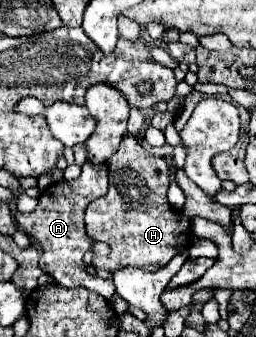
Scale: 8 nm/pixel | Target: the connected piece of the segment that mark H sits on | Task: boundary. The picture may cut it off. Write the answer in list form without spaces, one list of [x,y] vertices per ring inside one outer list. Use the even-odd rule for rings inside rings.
[[[127,136],[107,162],[107,168],[109,192],[105,198],[91,202],[85,212],[87,236],[111,246],[111,256],[107,262],[111,272],[119,266],[133,266],[147,272],[167,266],[165,260],[169,260],[173,252],[181,252],[181,246],[187,248],[191,236],[191,220],[167,202],[167,188],[171,184],[167,162],[159,156],[147,154],[139,142]]]

